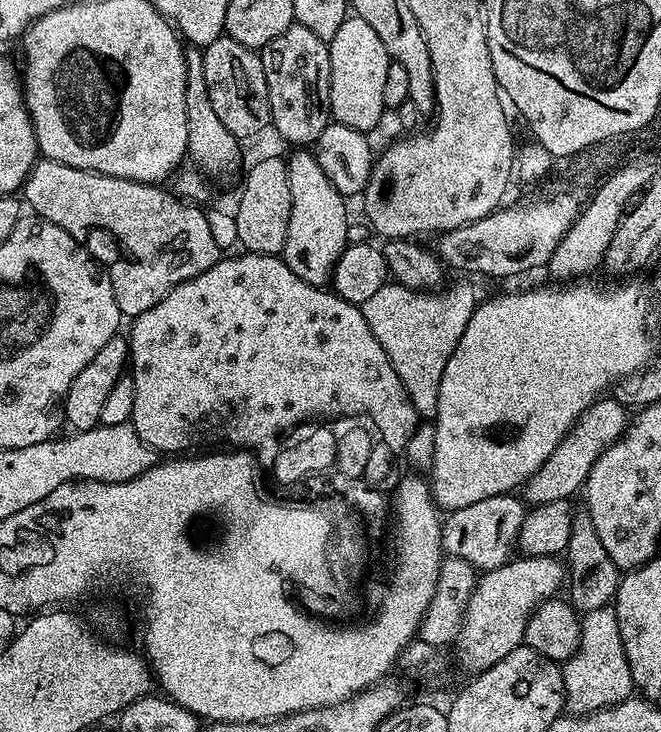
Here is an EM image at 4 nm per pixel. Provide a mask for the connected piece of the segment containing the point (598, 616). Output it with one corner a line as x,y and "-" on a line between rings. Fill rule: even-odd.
613,605
588,611
581,617
579,648
563,663
561,672
564,678
565,703
573,715
588,715
633,695
632,675

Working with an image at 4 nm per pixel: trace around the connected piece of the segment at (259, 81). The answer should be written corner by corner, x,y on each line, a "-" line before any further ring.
227,34
219,36
213,44
203,49
206,66
206,90
210,94
210,103
218,113
218,119
226,125
226,130
237,138
256,136
272,123
270,114
270,94
266,90
266,70
262,70
259,55
253,49
242,46
242,42
234,42

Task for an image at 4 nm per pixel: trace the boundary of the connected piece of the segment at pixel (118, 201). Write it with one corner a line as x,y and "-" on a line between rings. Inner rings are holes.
40,158
24,180
22,200
35,215
62,226
78,241
83,241
91,228
101,228
128,248
132,256
114,261
107,273
121,317
135,318
150,306
158,306
174,286
210,270
222,258
222,244
210,230
207,211
169,192
164,186
78,170

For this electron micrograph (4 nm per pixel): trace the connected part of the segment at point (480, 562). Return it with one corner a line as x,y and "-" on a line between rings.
516,494
482,498
482,502
449,511
448,521
445,524
443,521
442,524
443,551
449,556
466,558
466,562
470,562
470,566
474,566
481,573
507,564
517,551
517,540
525,513
525,501

